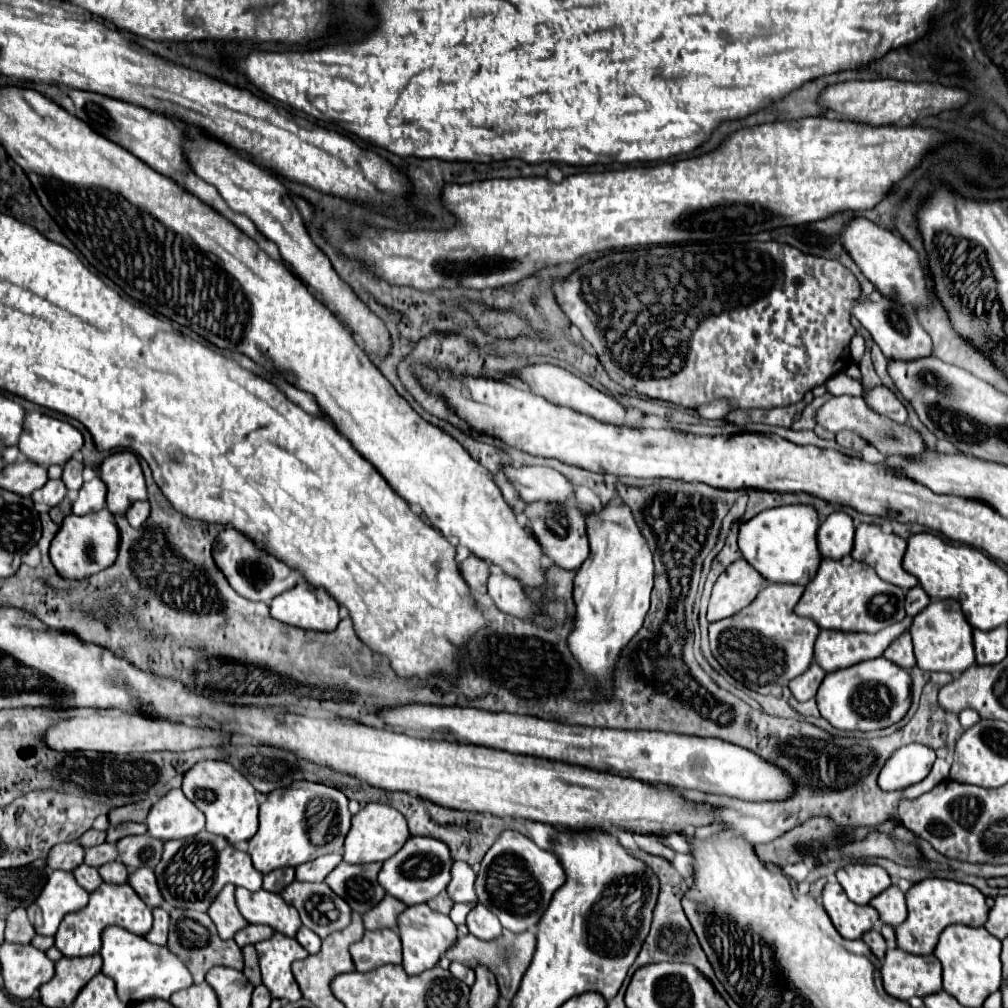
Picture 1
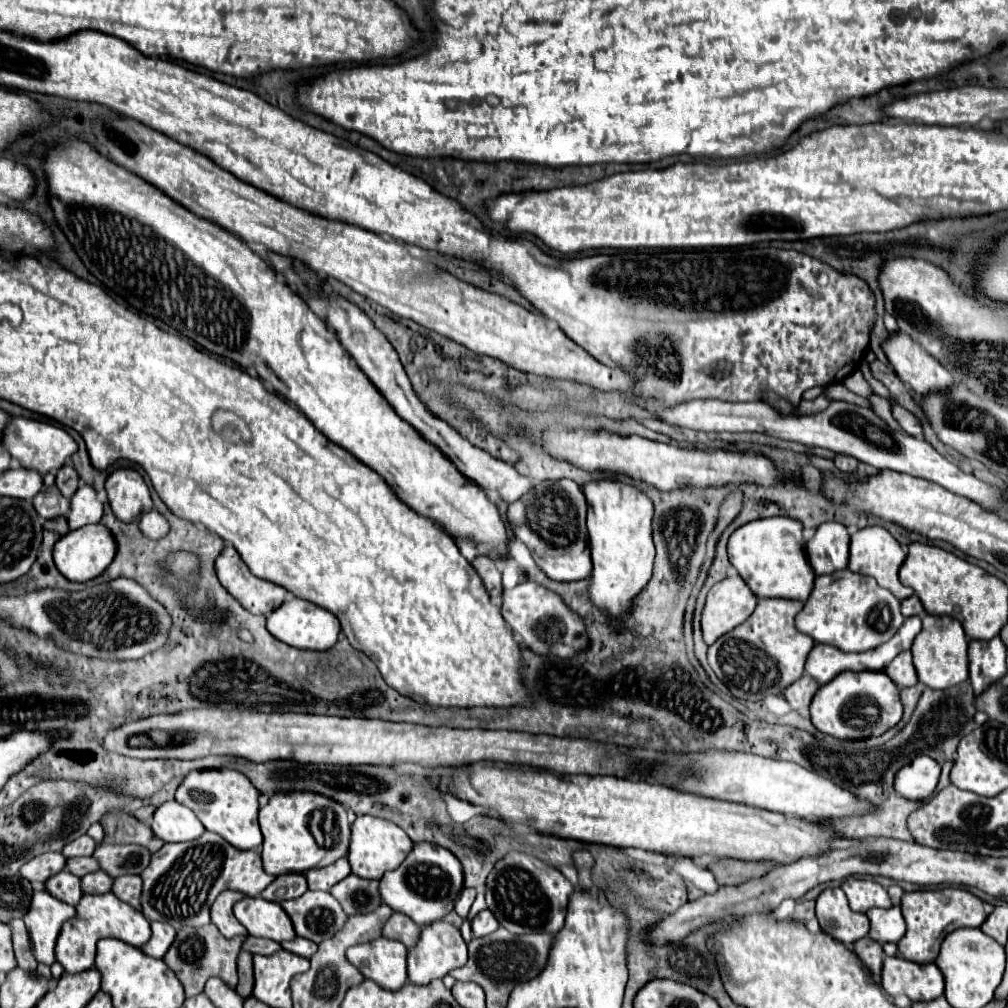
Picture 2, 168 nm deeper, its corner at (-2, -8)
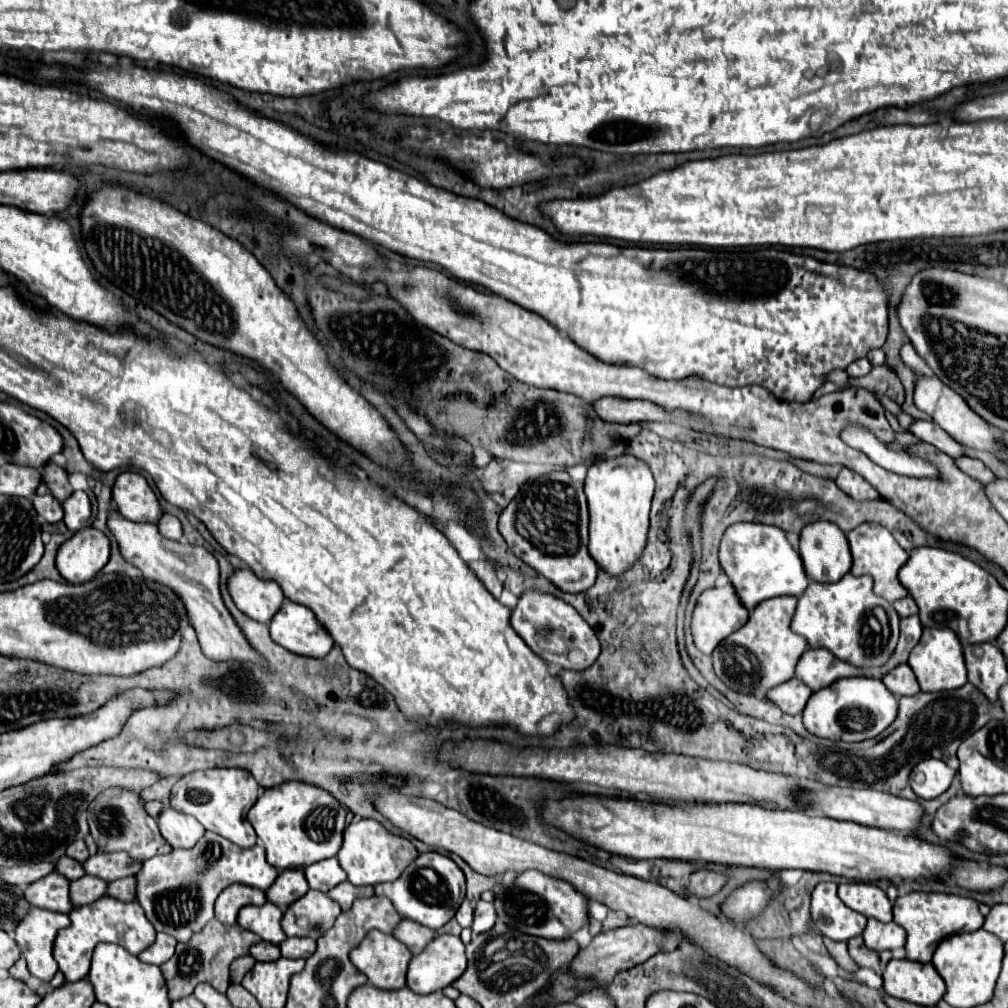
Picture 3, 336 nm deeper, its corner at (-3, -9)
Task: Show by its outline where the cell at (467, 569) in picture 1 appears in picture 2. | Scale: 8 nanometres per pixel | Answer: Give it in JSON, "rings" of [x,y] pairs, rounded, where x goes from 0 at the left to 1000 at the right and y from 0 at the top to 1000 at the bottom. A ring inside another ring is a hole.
{"rings":[[[478,551],[478,553],[472,553],[468,557],[468,563],[478,572],[480,582],[486,588],[488,596],[496,598],[496,594],[498,594],[498,570],[496,570],[496,564],[492,563],[492,557],[486,555],[486,553],[482,553],[482,551]]]}

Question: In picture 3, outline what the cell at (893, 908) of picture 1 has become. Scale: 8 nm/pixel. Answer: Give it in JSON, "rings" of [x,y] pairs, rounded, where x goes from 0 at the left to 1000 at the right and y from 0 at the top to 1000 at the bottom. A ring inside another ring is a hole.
{"rings":[[[868,911],[860,913],[856,923],[856,933],[864,942],[888,942],[898,937],[898,923],[888,915],[870,915]]]}

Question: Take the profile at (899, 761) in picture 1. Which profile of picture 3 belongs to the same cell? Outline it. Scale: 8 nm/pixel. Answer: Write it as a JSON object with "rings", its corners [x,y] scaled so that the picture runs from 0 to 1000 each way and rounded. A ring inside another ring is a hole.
{"rings":[[[920,752],[920,754],[914,754],[904,764],[902,778],[912,792],[922,794],[922,792],[930,792],[932,788],[936,788],[945,776],[945,770],[947,766],[936,754]]]}

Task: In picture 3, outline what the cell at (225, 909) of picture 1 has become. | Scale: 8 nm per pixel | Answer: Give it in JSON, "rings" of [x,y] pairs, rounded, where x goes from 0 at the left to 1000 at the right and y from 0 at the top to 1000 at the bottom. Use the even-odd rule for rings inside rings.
{"rings":[[[229,877],[227,881],[221,883],[221,887],[217,887],[213,895],[213,911],[221,917],[233,917],[235,905],[243,897],[263,897],[263,895],[265,895],[263,885],[247,881],[243,877]]]}

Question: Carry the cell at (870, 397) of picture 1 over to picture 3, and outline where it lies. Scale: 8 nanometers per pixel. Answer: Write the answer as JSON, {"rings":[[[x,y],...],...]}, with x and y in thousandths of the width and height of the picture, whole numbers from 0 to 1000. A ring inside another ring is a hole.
{"rings":[[[908,417],[902,423],[902,429],[906,429],[910,435],[914,435],[920,440],[926,440],[930,446],[941,450],[941,452],[955,452],[955,444],[951,438],[947,438],[938,427],[934,427],[928,419],[920,417]]]}

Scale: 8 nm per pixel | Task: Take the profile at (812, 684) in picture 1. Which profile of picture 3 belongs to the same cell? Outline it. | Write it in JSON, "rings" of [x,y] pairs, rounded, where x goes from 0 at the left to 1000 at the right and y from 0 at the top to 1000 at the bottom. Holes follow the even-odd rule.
{"rings":[[[785,673],[779,679],[773,679],[761,687],[763,694],[769,696],[779,708],[795,708],[807,685],[799,681],[793,673]]]}

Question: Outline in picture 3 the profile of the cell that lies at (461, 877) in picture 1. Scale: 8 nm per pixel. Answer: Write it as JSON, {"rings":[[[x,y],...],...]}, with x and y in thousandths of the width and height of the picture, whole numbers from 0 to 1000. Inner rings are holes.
{"rings":[[[459,893],[459,897],[455,899],[451,911],[453,911],[453,915],[455,915],[459,921],[465,921],[467,915],[469,915],[469,897],[467,897],[465,893]]]}

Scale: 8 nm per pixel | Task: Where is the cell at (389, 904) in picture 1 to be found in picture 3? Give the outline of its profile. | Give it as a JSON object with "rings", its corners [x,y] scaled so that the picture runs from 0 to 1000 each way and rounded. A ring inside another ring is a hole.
{"rings":[[[400,913],[390,923],[390,929],[398,933],[410,946],[416,946],[432,929],[432,923],[426,923],[424,919],[418,919],[410,913]]]}

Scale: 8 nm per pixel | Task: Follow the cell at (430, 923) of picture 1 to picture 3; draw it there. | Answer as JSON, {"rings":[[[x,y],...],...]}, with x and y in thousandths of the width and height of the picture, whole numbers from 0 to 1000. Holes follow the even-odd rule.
{"rings":[[[434,927],[418,946],[408,950],[404,978],[414,986],[428,986],[453,972],[461,960],[463,950],[457,931]]]}

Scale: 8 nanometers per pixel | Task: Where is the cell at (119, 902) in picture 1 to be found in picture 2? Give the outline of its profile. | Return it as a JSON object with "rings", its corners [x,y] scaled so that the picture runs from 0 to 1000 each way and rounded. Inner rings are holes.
{"rings":[[[113,886],[83,888],[75,898],[73,912],[67,912],[60,924],[56,936],[56,953],[63,959],[65,965],[79,965],[91,961],[95,947],[95,934],[101,930],[117,930],[127,938],[141,939],[149,932],[149,916],[137,902],[131,902],[131,898],[119,894]]]}

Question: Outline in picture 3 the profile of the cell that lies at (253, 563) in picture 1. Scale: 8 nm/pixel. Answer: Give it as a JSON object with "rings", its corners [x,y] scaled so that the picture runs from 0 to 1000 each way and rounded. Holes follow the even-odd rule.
{"rings":[[[247,563],[231,565],[225,573],[225,585],[233,601],[255,617],[267,617],[283,593],[275,577],[259,575]]]}

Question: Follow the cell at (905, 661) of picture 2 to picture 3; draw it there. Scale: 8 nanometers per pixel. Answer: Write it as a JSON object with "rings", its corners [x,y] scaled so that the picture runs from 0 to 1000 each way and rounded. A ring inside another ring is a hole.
{"rings":[[[894,659],[890,663],[886,663],[882,669],[878,669],[876,679],[890,690],[906,690],[912,687],[912,679],[908,675],[906,665],[902,663],[902,659]]]}

